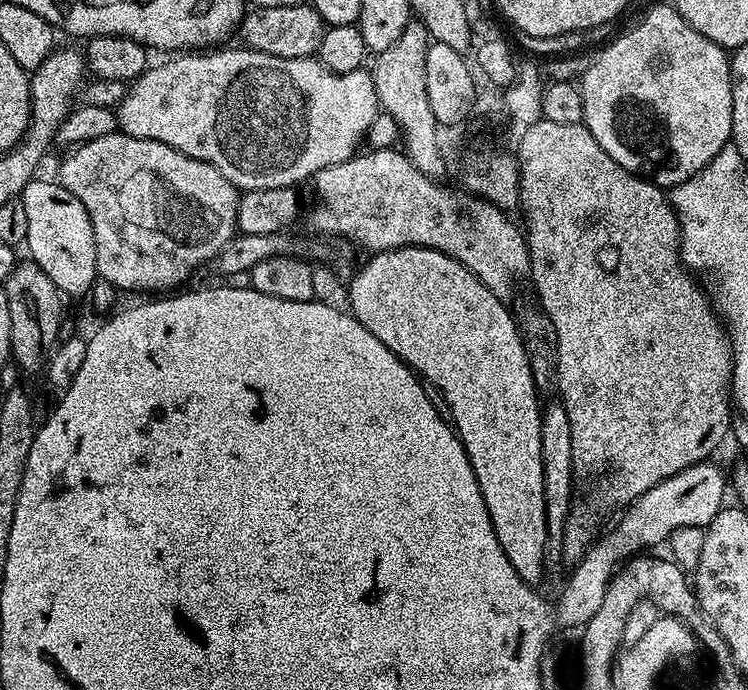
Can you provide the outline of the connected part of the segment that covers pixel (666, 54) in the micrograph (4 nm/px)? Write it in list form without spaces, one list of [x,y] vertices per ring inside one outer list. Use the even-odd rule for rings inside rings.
[[[671,3],[654,5],[637,28],[630,29],[625,36],[618,36],[603,49],[605,52],[597,60],[589,63],[579,81],[584,107],[582,122],[590,134],[598,138],[598,146],[602,146],[618,166],[659,184],[665,190],[671,189],[698,174],[698,170],[729,147],[732,138],[732,65],[729,53],[710,42],[710,38],[698,34],[698,30],[686,23]]]

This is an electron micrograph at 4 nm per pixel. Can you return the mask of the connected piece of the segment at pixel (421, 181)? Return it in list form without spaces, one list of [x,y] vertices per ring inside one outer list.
[[[395,147],[373,148],[361,151],[359,154],[351,156],[346,162],[338,162],[334,166],[326,166],[326,170],[322,170],[315,176],[316,201],[313,202],[312,213],[308,216],[309,222],[312,223],[311,231],[321,236],[338,236],[341,240],[347,240],[349,244],[355,246],[357,249],[365,248],[365,253],[368,254],[389,252],[395,248],[429,248],[430,250],[438,250],[442,254],[454,258],[462,266],[466,266],[466,270],[470,270],[476,275],[493,294],[501,298],[508,298],[508,295],[512,292],[512,287],[523,276],[525,279],[529,275],[528,267],[530,266],[530,258],[528,257],[528,241],[525,233],[522,231],[521,225],[517,221],[516,225],[508,217],[511,215],[505,209],[499,208],[497,204],[492,204],[489,200],[479,199],[472,194],[465,194],[463,191],[460,191],[461,193],[451,192],[450,189],[443,188],[440,183],[439,179],[422,174],[422,170],[418,170],[418,166],[414,166],[414,162],[410,162],[403,151],[397,150]]]

